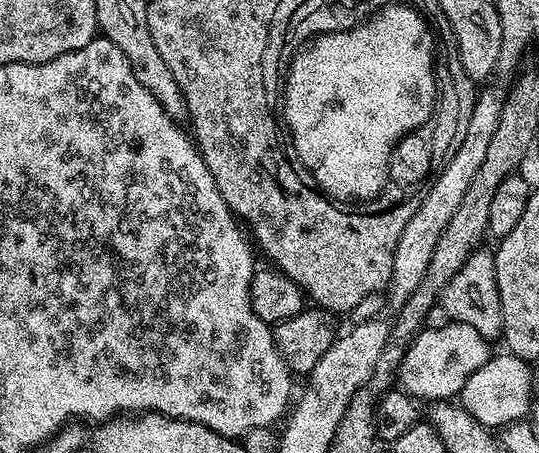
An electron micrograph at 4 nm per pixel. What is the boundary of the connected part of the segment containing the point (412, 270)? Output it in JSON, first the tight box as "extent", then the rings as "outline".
{"extent":[388,91,503,304],"outline":[[[486,91],[483,95],[481,92],[475,98],[472,117],[468,117],[468,129],[464,132],[464,142],[460,144],[460,150],[456,157],[452,157],[452,161],[448,161],[446,167],[437,172],[438,180],[436,175],[433,182],[425,188],[420,209],[414,217],[408,219],[408,225],[404,225],[404,233],[400,233],[400,241],[396,241],[396,253],[392,257],[392,277],[388,288],[391,304],[403,303],[416,289],[416,285],[424,281],[424,273],[428,273],[428,261],[432,261],[432,253],[436,249],[436,241],[440,241],[440,233],[444,233],[448,221],[452,221],[456,209],[460,209],[460,201],[472,182],[472,176],[479,171],[488,154],[492,133],[496,133],[496,125],[500,121],[502,100],[503,96],[494,91]]]}

